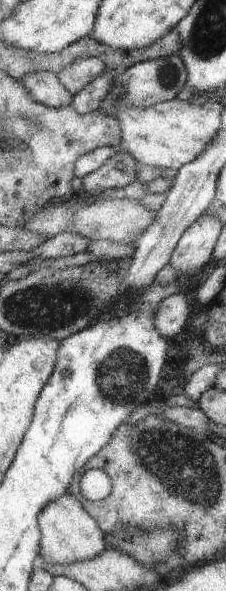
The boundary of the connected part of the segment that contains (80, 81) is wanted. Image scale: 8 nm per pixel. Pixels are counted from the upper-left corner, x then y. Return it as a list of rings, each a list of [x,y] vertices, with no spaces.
[[[93,57],[77,61],[61,74],[63,84],[75,95],[80,95],[99,75],[108,69],[106,62]]]

